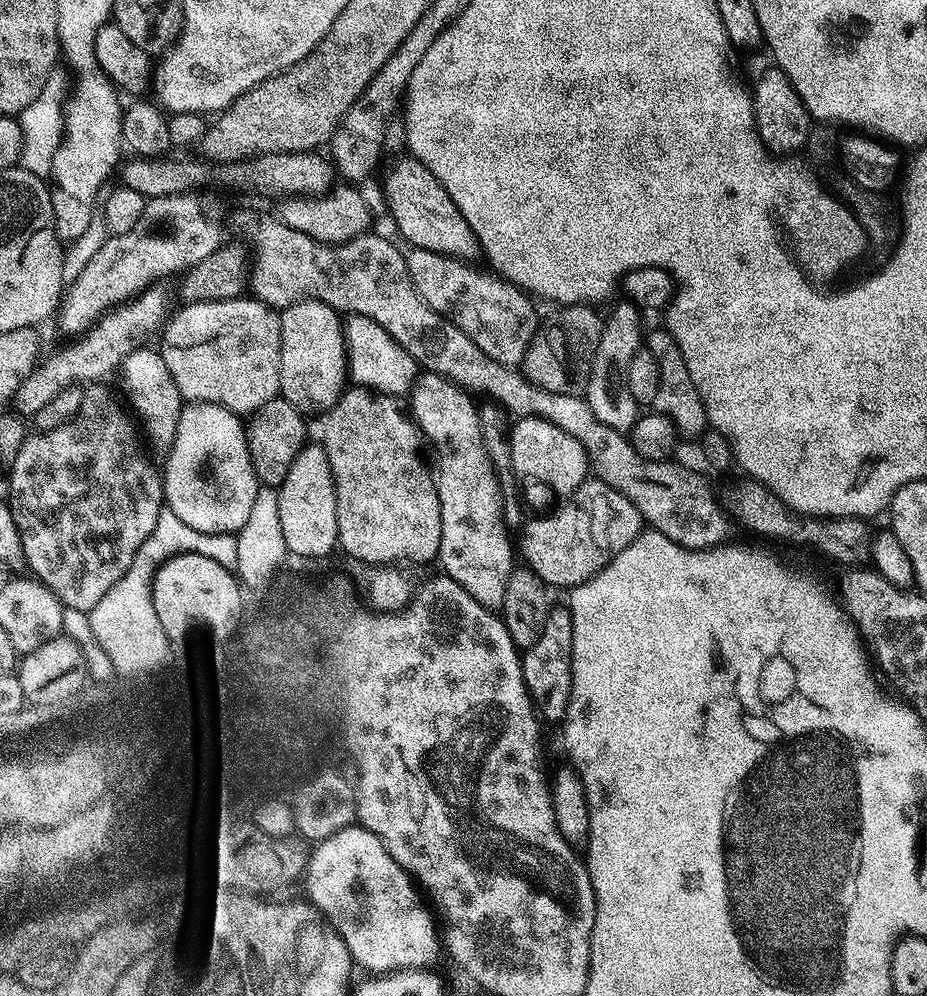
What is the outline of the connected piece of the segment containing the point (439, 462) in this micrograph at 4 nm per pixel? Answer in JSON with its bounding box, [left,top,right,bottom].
[410,374,514,610]

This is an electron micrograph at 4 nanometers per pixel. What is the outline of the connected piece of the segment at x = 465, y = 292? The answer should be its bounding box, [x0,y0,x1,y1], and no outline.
[406,247,538,368]

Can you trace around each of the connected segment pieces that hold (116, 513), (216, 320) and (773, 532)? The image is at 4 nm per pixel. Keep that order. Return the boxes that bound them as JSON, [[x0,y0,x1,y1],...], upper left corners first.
[[6,382,166,613],[158,298,282,414],[722,478,874,566]]

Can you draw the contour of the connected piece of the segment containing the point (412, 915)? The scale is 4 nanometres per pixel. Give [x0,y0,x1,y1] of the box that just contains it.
[307,826,438,974]

